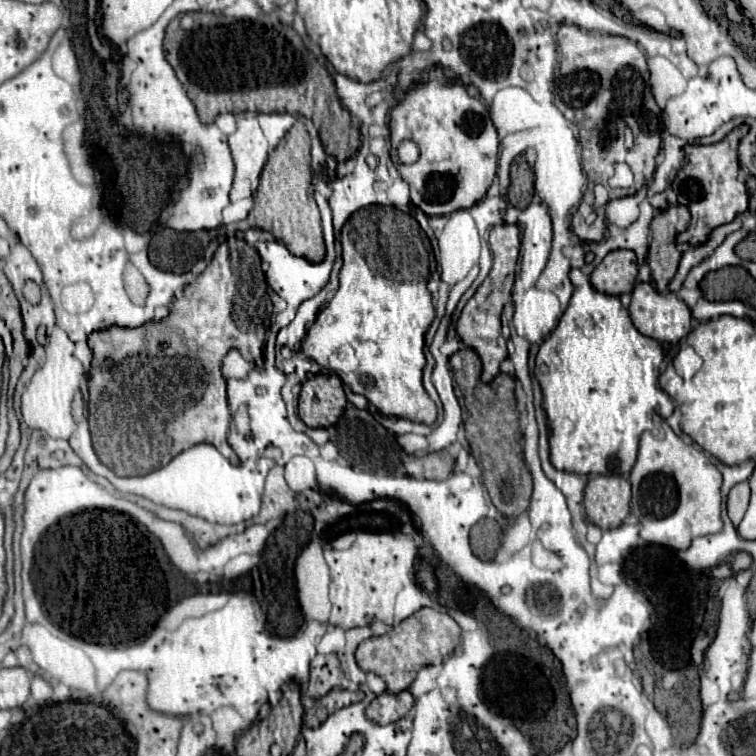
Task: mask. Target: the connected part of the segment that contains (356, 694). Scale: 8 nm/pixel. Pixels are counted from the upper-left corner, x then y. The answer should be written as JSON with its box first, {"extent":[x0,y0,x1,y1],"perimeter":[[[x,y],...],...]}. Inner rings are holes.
{"extent":[306,691,364,727],"perimeter":[[[332,691],[328,693],[326,697],[320,697],[316,701],[316,709],[312,709],[310,713],[306,713],[306,723],[310,727],[316,727],[318,723],[322,723],[330,713],[338,711],[340,707],[344,705],[350,705],[350,703],[356,703],[364,699],[364,693],[362,691],[350,691],[350,697],[346,697],[346,691]]]}

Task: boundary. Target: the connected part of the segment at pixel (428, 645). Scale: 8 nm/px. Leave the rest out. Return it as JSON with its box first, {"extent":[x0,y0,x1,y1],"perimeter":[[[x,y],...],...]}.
{"extent":[356,607,460,693],"perimeter":[[[424,607],[400,625],[392,627],[390,633],[362,641],[356,649],[356,663],[362,671],[378,673],[386,681],[388,691],[400,693],[410,687],[410,683],[416,679],[416,673],[424,665],[444,661],[444,657],[450,655],[460,645],[460,641],[460,625],[448,613]]]}

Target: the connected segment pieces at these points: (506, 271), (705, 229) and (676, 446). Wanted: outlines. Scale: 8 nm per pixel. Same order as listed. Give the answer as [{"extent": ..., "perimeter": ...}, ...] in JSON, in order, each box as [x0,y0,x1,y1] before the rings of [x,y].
[{"extent":[456,224,521,383],"perimeter":[[[517,224],[496,225],[490,231],[490,251],[492,251],[493,265],[486,277],[486,281],[478,287],[474,297],[466,303],[462,309],[462,315],[458,319],[456,331],[462,339],[464,345],[472,347],[480,359],[482,359],[482,381],[488,383],[500,373],[500,363],[506,359],[506,339],[502,337],[501,313],[506,299],[510,299],[510,291],[514,285],[514,273],[516,273],[516,263],[520,255],[521,230]]]},{"extent":[672,125,748,245],"perimeter":[[[740,125],[732,129],[722,141],[712,145],[688,145],[688,161],[678,171],[672,187],[678,195],[678,203],[686,205],[692,213],[690,231],[692,231],[692,245],[704,243],[708,233],[724,223],[730,223],[738,213],[744,213],[748,209],[748,189],[744,183],[736,179],[738,175],[738,141],[742,135],[748,133],[746,125]]]},{"extent":[630,423,722,549],"perimeter":[[[662,423],[660,427],[662,437],[654,437],[650,431],[642,433],[640,437],[638,459],[630,473],[632,513],[640,519],[640,537],[644,541],[658,543],[670,549],[688,549],[694,537],[704,537],[722,531],[722,517],[720,517],[722,473],[716,469],[716,465],[710,461],[706,453],[702,453],[692,445],[686,445],[680,437],[676,437],[676,433],[666,423]]]}]

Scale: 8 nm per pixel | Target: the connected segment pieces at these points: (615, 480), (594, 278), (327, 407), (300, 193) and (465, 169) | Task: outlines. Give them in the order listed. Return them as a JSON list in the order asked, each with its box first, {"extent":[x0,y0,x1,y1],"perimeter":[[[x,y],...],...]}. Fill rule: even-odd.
[{"extent":[584,475,630,529],"perimeter":[[[594,475],[584,491],[588,519],[600,529],[618,527],[630,511],[630,483],[618,475]]]},{"extent":[590,251,638,297],"perimeter":[[[610,251],[602,263],[592,271],[590,281],[594,289],[600,293],[610,293],[620,297],[622,293],[630,293],[636,285],[638,265],[636,255],[632,251]]]},{"extent":[298,373,346,427],"perimeter":[[[320,373],[302,385],[298,399],[300,419],[308,427],[334,425],[346,407],[344,385],[334,373]]]},{"extent":[254,121,326,263],"perimeter":[[[296,121],[280,145],[270,153],[270,161],[262,171],[254,211],[260,217],[258,227],[270,231],[276,241],[284,243],[296,257],[306,257],[310,263],[322,261],[326,245],[322,239],[320,213],[314,201],[312,171],[310,171],[310,137],[304,123]]]},{"extent":[390,67,498,215],"perimeter":[[[432,67],[428,79],[408,91],[390,111],[390,143],[392,163],[410,185],[414,205],[426,215],[448,215],[458,209],[470,209],[486,195],[494,181],[498,167],[498,133],[490,119],[490,109],[442,67]],[[404,139],[420,147],[420,159],[412,165],[404,165],[398,159],[396,149]]]}]

